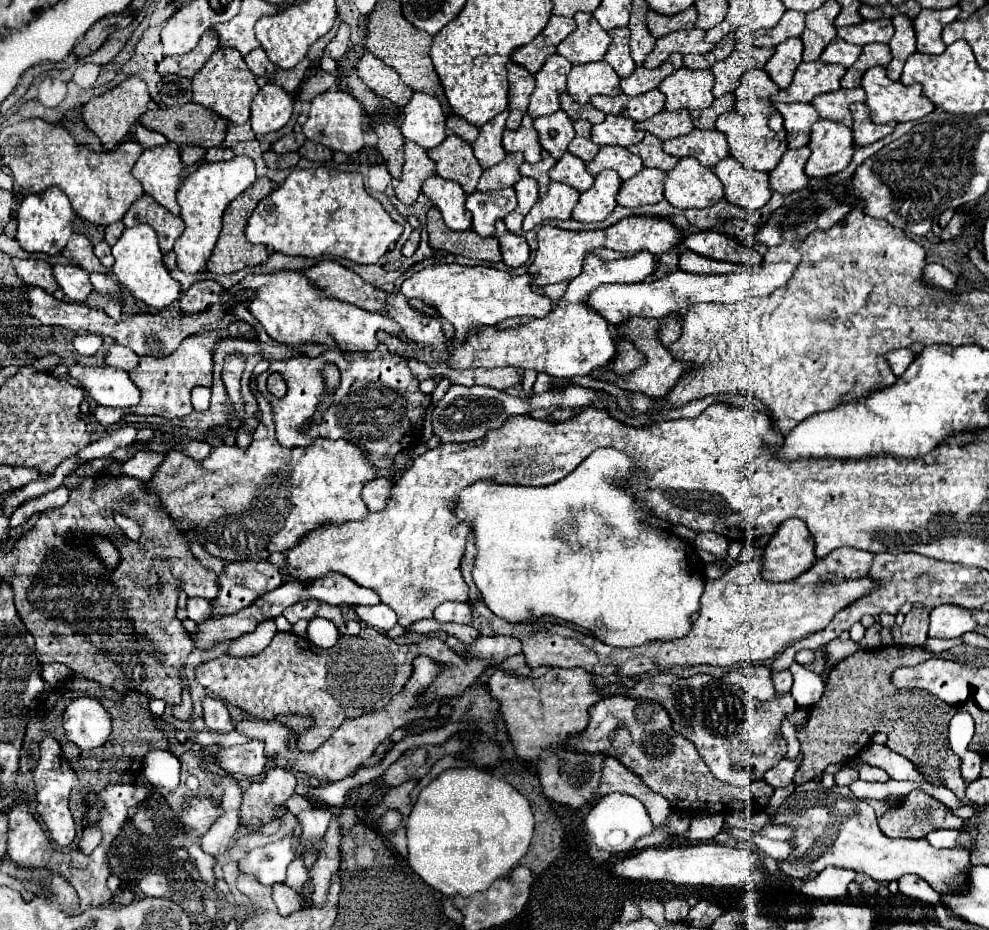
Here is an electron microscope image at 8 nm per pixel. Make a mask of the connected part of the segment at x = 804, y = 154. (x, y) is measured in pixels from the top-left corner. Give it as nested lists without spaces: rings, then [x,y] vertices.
[[[802,146],[798,150],[786,150],[774,172],[770,172],[770,188],[780,194],[792,194],[804,190],[810,182],[804,168],[810,158],[810,148]]]

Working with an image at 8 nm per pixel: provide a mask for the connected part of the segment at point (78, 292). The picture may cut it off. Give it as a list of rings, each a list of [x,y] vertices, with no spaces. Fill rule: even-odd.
[[[54,266],[54,276],[64,294],[74,302],[86,302],[94,290],[88,272],[78,266]]]

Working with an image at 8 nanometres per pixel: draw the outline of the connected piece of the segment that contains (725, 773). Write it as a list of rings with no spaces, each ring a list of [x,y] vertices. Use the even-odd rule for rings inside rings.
[[[670,674],[644,676],[632,690],[622,688],[620,684],[608,684],[602,688],[602,694],[626,694],[632,698],[648,698],[660,702],[668,710],[674,722],[674,730],[696,744],[710,772],[718,780],[734,786],[744,786],[752,780],[760,780],[768,768],[784,758],[786,742],[780,734],[780,722],[796,708],[796,702],[790,694],[784,694],[780,700],[760,702],[758,698],[736,694],[736,684],[706,674],[696,674],[690,678],[676,678]],[[762,720],[772,722],[762,728]]]

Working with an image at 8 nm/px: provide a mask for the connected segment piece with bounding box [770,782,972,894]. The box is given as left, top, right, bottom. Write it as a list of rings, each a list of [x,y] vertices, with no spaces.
[[[806,782],[794,788],[794,792],[788,796],[788,800],[782,804],[782,808],[776,812],[774,818],[770,818],[774,824],[790,824],[796,830],[794,840],[794,856],[786,860],[784,864],[778,864],[782,872],[804,878],[808,872],[822,872],[826,866],[838,866],[838,868],[850,868],[854,872],[860,872],[876,882],[892,882],[900,880],[904,874],[916,874],[924,878],[938,894],[956,892],[962,888],[966,892],[966,872],[970,872],[970,856],[972,848],[934,848],[928,844],[928,840],[904,840],[904,838],[886,838],[884,832],[880,832],[874,808],[852,794],[848,786],[834,784],[832,788],[824,788],[822,782]]]

